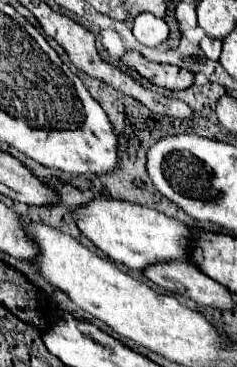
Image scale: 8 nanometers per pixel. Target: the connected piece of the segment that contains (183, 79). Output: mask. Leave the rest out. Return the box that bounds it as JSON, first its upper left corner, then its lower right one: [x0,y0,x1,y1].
[121,50,193,90]

